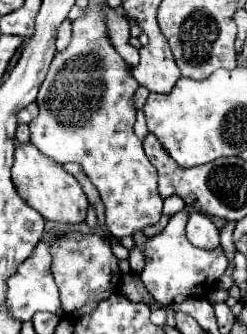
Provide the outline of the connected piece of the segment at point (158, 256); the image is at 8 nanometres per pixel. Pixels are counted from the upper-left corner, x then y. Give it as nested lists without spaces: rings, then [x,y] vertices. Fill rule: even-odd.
[[[187,210],[177,212],[175,216],[171,216],[169,224],[165,226],[163,232],[155,234],[155,236],[145,236],[143,232],[133,234],[135,246],[141,248],[143,256],[145,256],[145,268],[139,274],[145,288],[149,290],[149,294],[159,302],[159,304],[173,304],[177,296],[205,296],[211,292],[211,288],[215,286],[215,282],[225,274],[227,266],[229,266],[229,258],[223,252],[223,248],[215,248],[215,250],[203,250],[193,246],[187,236],[185,236],[185,222],[187,222]]]

